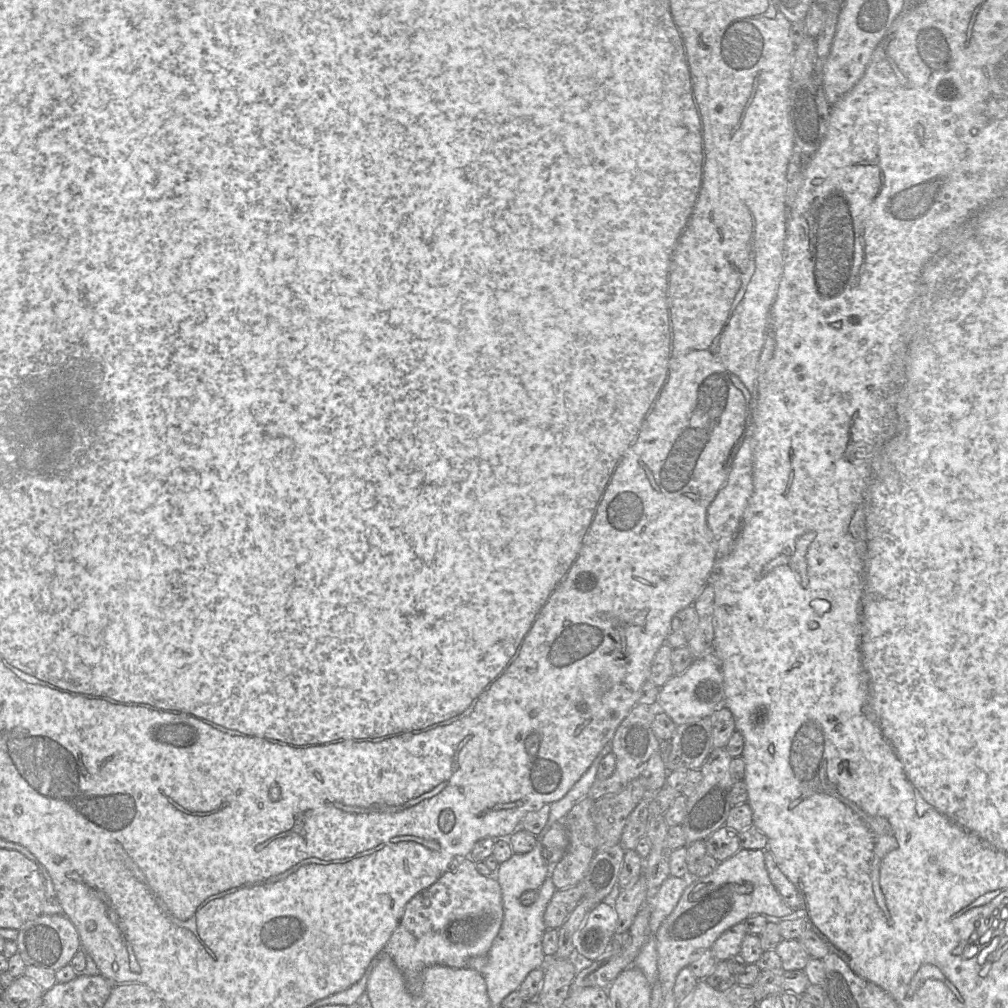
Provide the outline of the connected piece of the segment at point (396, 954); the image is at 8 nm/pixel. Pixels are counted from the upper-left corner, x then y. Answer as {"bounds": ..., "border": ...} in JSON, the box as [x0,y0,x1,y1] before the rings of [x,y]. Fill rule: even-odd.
{"bounds":[384,857,504,996],"border":[[[470,857],[458,860],[452,865],[448,871],[446,871],[433,885],[429,888],[421,891],[414,896],[406,905],[403,916],[392,933],[390,940],[384,948],[386,952],[395,962],[397,967],[402,971],[406,978],[406,986],[409,993],[414,996],[420,996],[422,993],[422,972],[425,968],[433,965],[444,965],[451,968],[463,968],[466,967],[467,961],[473,957],[479,957],[487,955],[490,951],[492,944],[498,935],[504,917],[502,891],[499,882],[491,877],[482,876],[476,869],[475,863]]]}

